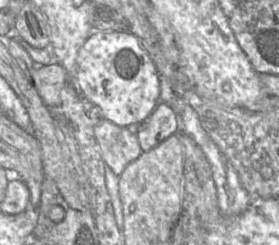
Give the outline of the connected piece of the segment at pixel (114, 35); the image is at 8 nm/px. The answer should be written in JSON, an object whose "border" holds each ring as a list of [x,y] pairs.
{"border":[[[129,31],[93,32],[78,52],[76,78],[85,97],[100,108],[103,117],[121,127],[142,124],[149,118],[157,104],[162,102],[159,73],[139,39]]]}

